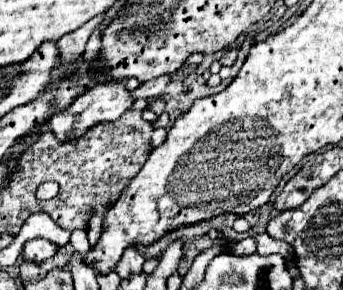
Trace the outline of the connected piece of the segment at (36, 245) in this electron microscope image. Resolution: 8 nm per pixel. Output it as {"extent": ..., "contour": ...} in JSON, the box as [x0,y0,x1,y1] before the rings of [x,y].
{"extent":[22,238,58,264],"contour":[[[36,238],[36,240],[28,240],[28,242],[24,244],[24,252],[22,252],[22,256],[24,256],[24,260],[28,260],[28,262],[36,262],[36,264],[40,264],[40,262],[44,262],[46,258],[54,256],[56,250],[58,250],[58,246],[52,244],[50,240]]]}

